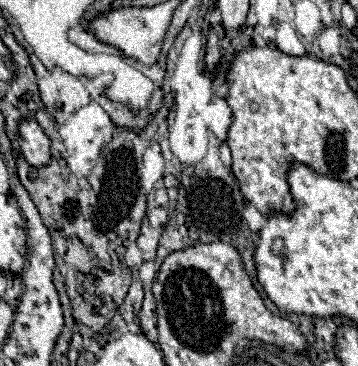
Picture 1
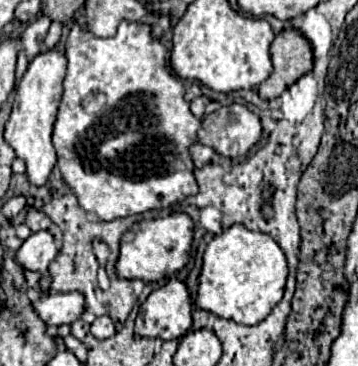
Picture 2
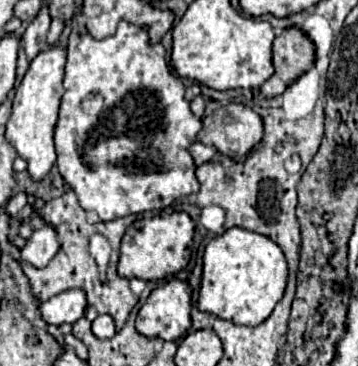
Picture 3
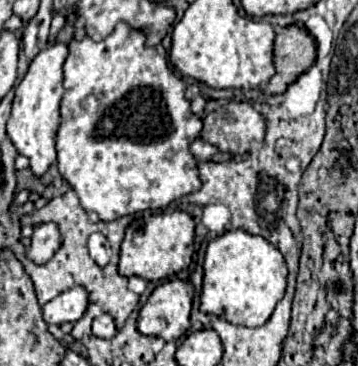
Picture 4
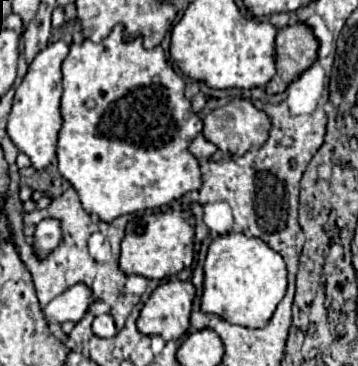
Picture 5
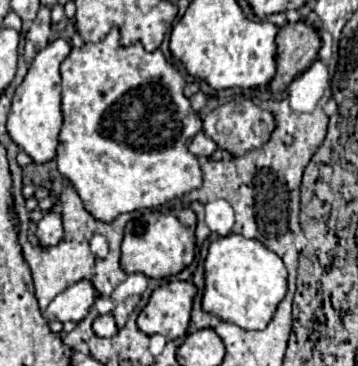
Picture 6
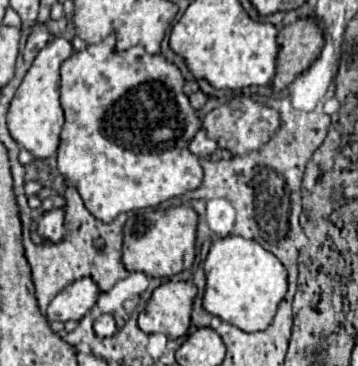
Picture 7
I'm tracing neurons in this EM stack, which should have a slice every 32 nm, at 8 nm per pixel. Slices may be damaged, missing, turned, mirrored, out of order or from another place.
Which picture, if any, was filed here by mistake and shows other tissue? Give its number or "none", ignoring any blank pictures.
1

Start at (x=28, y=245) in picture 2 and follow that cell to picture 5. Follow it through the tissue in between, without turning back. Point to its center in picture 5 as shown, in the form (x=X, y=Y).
(x=48, y=236)

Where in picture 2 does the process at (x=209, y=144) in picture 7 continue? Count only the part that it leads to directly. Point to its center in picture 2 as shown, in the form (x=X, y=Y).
(x=202, y=154)

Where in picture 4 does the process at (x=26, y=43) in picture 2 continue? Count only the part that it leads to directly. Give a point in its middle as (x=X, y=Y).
(x=36, y=35)

